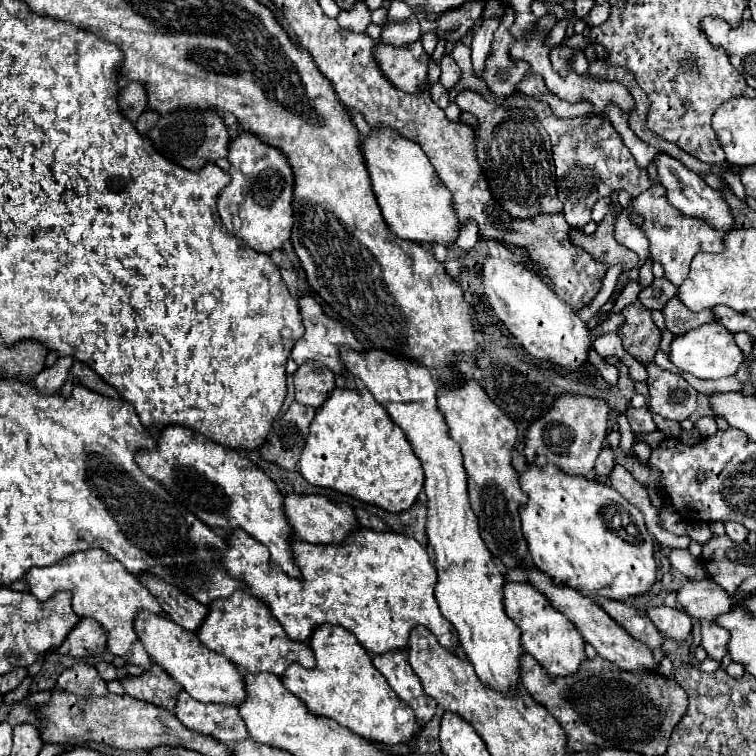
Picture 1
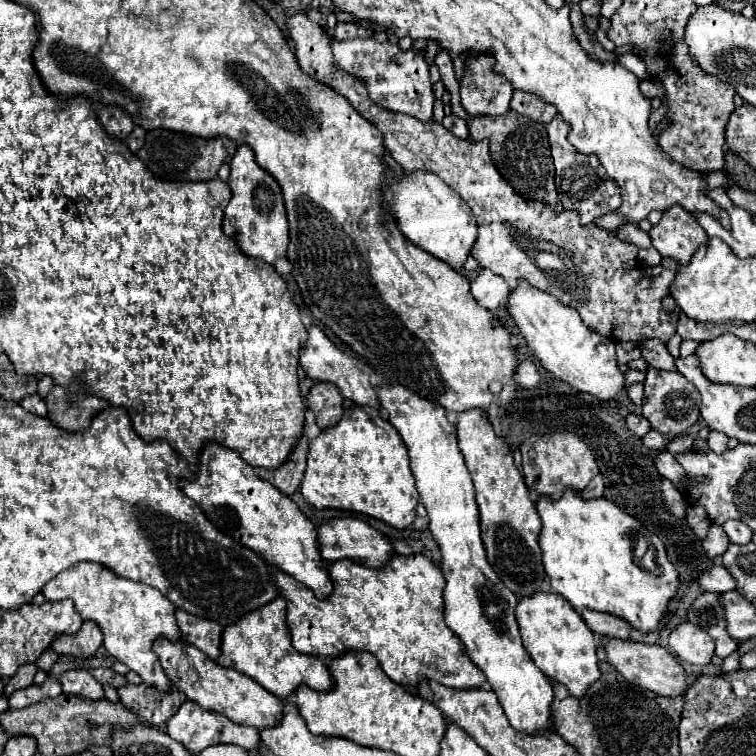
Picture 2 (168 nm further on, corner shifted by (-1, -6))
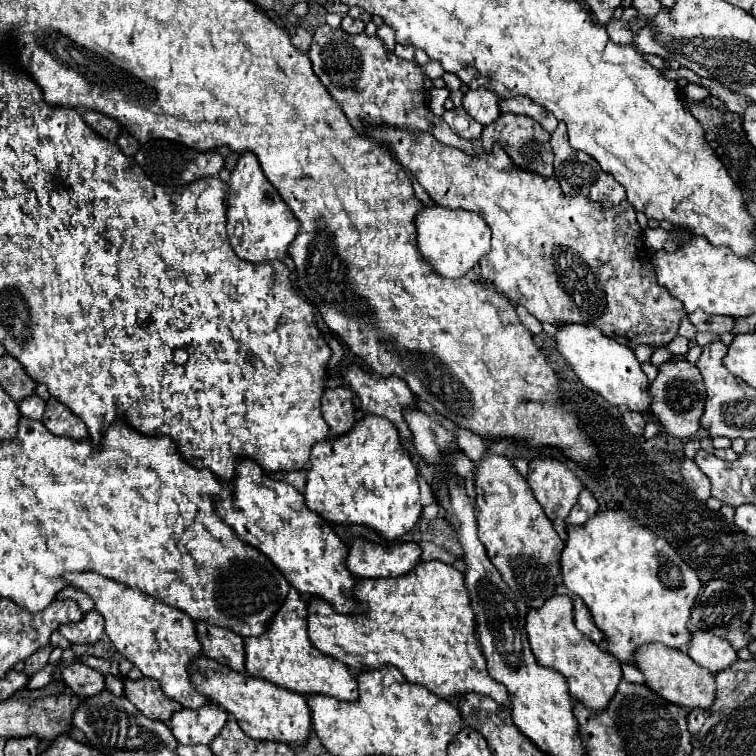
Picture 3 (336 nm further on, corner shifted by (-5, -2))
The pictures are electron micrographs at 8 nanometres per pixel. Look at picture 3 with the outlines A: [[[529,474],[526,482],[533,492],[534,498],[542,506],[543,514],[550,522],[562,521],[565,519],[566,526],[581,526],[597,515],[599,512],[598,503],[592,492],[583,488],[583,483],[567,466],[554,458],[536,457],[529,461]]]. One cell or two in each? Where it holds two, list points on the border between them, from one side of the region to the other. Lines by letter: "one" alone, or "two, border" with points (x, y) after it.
A: two, border (583, 488), (577, 496), (577, 501), (567, 514), (566, 519)

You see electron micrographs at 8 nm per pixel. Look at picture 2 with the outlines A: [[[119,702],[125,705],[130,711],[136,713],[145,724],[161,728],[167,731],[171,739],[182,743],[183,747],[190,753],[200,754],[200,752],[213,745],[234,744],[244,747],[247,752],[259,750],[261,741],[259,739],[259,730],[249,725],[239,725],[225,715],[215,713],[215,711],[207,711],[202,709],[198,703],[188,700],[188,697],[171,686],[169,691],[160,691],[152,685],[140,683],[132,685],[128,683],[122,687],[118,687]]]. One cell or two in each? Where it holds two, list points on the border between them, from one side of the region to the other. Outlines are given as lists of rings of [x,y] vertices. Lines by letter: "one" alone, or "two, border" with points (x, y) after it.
A: two, border (187, 700), (165, 721), (164, 726)

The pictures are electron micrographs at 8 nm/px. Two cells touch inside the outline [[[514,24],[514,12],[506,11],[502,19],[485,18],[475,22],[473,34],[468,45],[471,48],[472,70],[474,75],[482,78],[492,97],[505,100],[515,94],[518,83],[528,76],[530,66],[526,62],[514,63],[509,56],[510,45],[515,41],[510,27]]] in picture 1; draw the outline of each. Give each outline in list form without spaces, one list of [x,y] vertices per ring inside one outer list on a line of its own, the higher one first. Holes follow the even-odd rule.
[[[506,11],[495,30],[491,51],[482,71],[482,81],[492,97],[505,100],[515,94],[518,83],[528,76],[530,66],[526,62],[514,63],[509,56],[510,45],[515,41],[510,27],[514,24],[514,12]]]
[[[485,18],[477,20],[472,28],[473,34],[468,45],[471,48],[472,70],[477,77],[482,78],[482,71],[491,51],[491,43],[499,23],[499,18]]]

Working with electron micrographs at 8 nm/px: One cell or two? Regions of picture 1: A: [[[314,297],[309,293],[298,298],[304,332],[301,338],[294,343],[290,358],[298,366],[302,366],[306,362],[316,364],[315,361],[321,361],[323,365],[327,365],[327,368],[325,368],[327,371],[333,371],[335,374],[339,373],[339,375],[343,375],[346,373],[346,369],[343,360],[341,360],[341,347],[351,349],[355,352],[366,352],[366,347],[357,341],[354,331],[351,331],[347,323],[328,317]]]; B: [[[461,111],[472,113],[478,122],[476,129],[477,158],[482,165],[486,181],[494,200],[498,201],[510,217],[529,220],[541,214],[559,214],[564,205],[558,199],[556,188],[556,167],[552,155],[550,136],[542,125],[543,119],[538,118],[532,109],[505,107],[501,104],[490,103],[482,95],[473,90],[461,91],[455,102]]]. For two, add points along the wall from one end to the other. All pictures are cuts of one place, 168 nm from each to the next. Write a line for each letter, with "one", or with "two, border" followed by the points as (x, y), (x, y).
A: one
B: one

